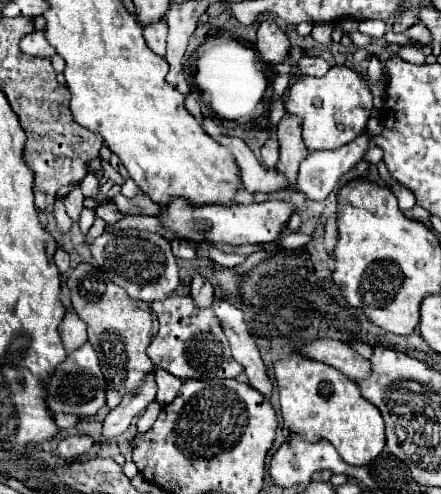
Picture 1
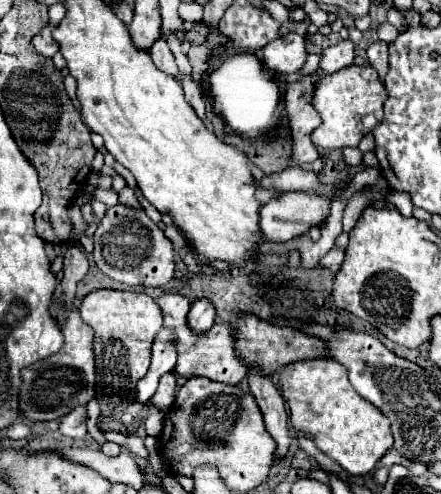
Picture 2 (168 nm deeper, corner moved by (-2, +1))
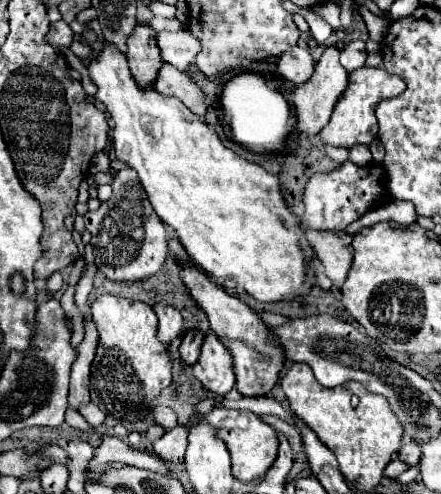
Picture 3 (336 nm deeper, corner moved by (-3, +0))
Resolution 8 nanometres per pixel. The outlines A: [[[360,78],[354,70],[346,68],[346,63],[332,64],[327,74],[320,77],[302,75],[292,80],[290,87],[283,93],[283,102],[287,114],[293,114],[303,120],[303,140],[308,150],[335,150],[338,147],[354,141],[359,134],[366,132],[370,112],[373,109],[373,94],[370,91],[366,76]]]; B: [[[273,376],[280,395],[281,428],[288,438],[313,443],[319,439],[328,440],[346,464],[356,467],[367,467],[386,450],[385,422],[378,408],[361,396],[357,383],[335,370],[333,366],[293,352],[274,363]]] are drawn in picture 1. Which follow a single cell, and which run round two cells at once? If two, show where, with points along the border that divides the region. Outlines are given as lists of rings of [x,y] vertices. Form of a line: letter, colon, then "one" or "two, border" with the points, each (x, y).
A: one
B: one

